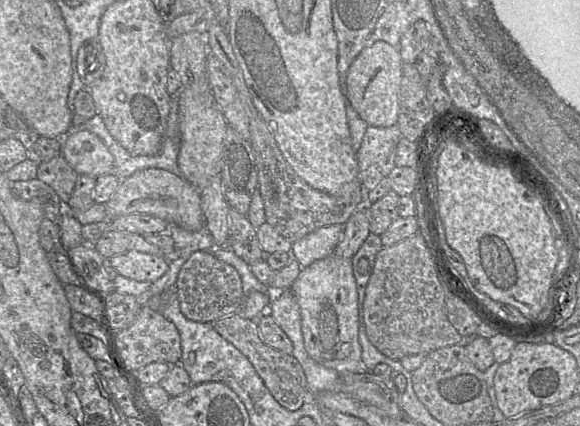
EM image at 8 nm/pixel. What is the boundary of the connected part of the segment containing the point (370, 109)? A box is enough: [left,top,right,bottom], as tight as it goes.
[346,41,403,127]

